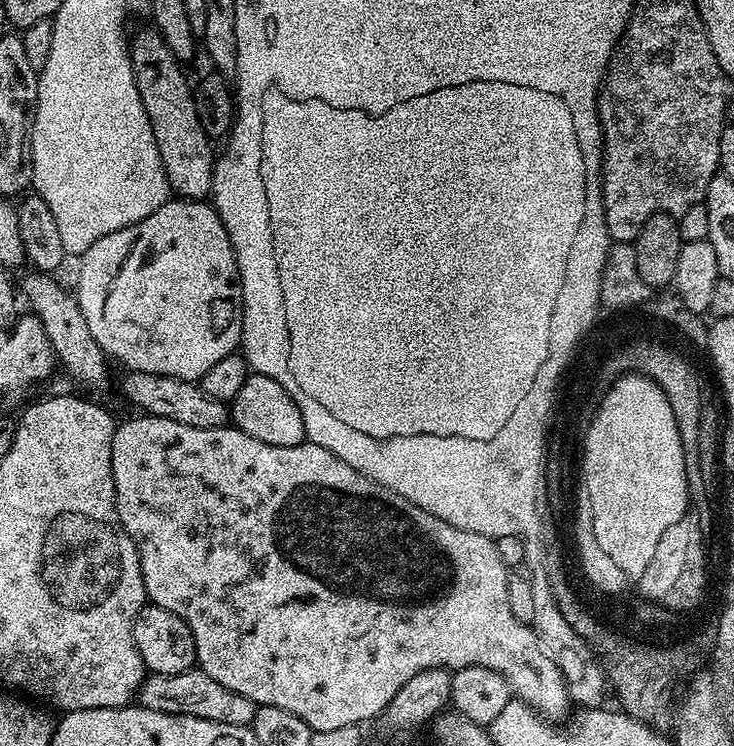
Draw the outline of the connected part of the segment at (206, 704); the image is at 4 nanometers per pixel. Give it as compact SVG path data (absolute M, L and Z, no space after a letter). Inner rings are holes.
M198 668L188 669L180 675L168 676L153 673L145 677L138 690L138 702L141 707L172 713L175 716L198 717L206 721L244 727L251 725L257 709L252 700L226 690L221 683L214 682Z

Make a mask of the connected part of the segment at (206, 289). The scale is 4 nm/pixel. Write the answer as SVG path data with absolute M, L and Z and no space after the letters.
M204 198L171 199L165 204L157 203L140 224L98 238L80 257L80 277L74 295L86 318L88 333L111 359L113 356L121 360L132 372L199 382L210 366L241 347L244 295L236 255L215 207Z

